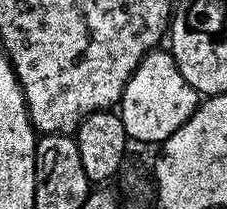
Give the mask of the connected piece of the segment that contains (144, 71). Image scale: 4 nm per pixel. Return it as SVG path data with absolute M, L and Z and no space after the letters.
M150 52L140 60L126 83L118 106L120 118L126 127L126 135L133 142L162 143L170 135L174 135L174 131L178 131L178 127L182 127L182 123L186 123L190 115L194 115L202 100L201 94L194 87L190 87L186 79L182 79L182 71L178 71L171 52L160 52Z

